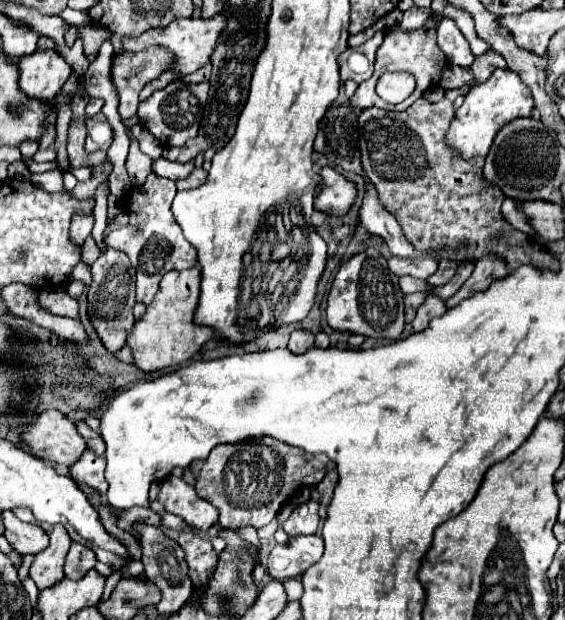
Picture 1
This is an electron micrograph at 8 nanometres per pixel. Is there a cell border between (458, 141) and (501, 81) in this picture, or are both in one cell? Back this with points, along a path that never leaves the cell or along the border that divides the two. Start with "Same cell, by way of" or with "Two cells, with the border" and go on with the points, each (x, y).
Same cell, by way of (464, 130), (487, 108)

